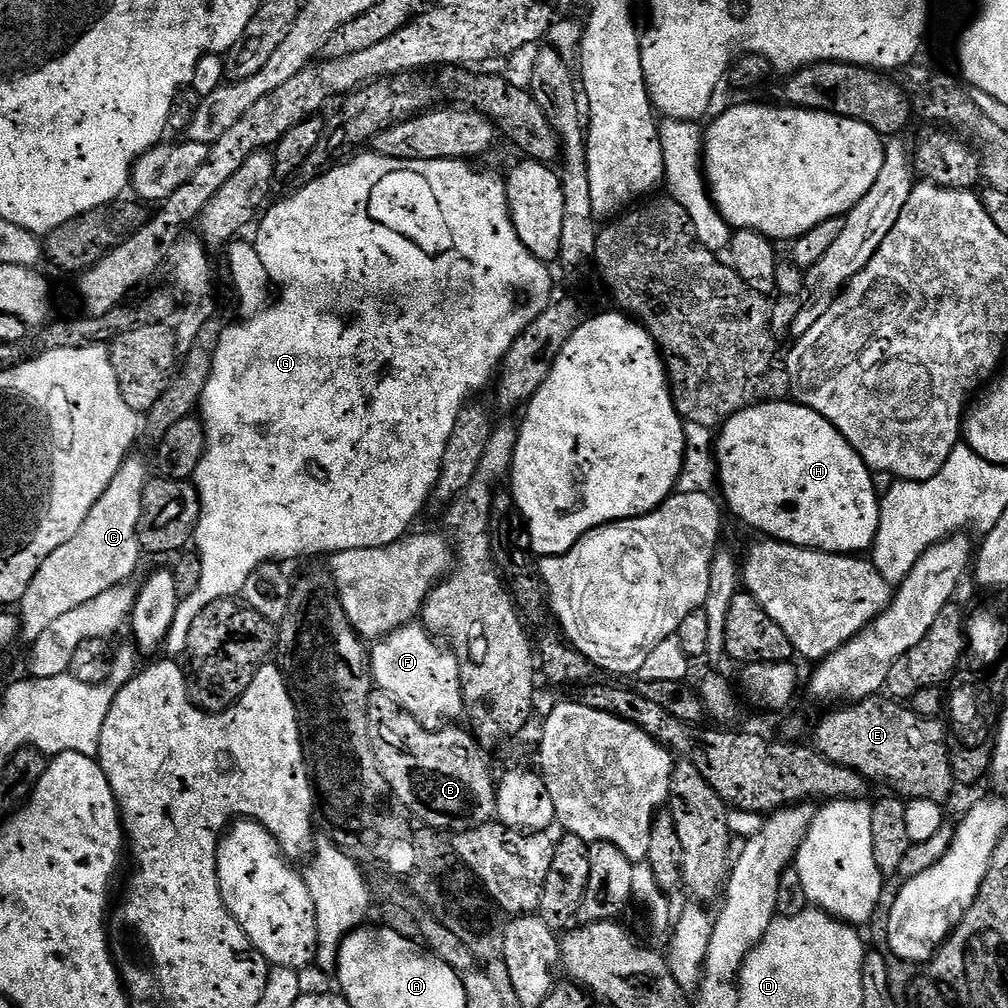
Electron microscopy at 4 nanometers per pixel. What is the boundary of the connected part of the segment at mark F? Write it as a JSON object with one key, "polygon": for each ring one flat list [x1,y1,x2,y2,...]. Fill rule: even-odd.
{"polygon":[[423,623,407,624,373,643,370,648,370,667,375,687,396,699,419,724,439,730,465,715,456,655,431,635]]}

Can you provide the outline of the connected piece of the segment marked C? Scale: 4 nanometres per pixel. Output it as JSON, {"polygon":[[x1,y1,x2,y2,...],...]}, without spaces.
{"polygon":[[136,454,129,455,118,474,114,474,110,486,106,486,102,498,94,502,86,522,78,526,78,534,74,534,70,542,58,546,58,550,42,562,18,605,25,641,36,640,38,634,42,634,50,622,62,618,62,614,70,614,70,610,94,602,98,594,106,594,106,590,131,581,142,557,138,526,142,518,142,494,149,479,147,462,139,460]]}

